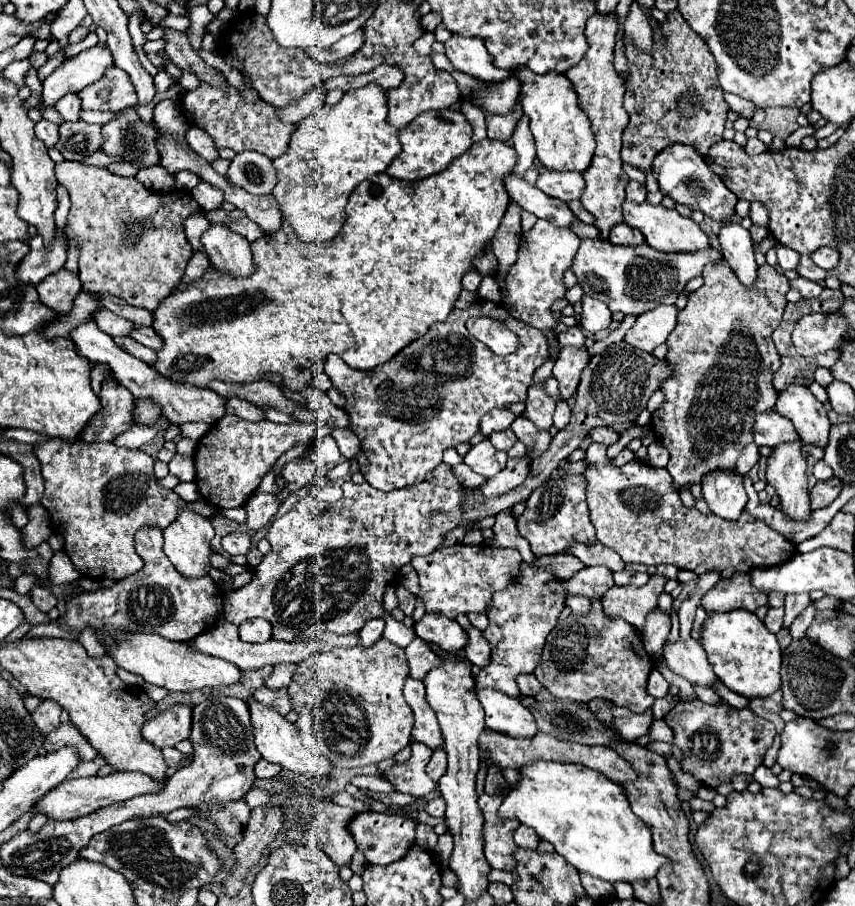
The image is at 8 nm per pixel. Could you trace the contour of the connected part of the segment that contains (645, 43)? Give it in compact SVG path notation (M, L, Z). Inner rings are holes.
M635 1L629 5L629 13L625 17L623 29L625 29L625 35L629 35L639 49L651 51L653 29L649 25L649 17L645 17L645 13L641 13L641 7L637 7Z

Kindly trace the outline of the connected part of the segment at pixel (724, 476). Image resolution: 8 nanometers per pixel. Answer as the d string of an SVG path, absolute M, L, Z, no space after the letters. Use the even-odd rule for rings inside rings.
M713 471L701 481L701 491L711 513L723 519L737 519L747 503L743 477L737 471Z

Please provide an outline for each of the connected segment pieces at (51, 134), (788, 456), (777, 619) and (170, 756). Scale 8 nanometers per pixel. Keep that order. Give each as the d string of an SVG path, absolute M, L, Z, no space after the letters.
M41 119L37 125L35 125L35 135L47 145L47 147L53 147L57 141L59 141L59 127L51 121L45 121Z
M801 441L775 445L767 457L767 483L775 487L781 509L795 519L809 519L809 491L805 473L805 455L801 451Z
M769 607L763 623L765 623L765 627L767 627L771 633L777 633L777 631L783 627L783 609L781 609L781 607L779 607L779 609Z
M165 747L165 749L161 749L161 753L163 753L163 757L165 757L165 761L167 761L169 767L177 765L181 759L191 759L191 755L183 755L183 753L179 753L175 747Z

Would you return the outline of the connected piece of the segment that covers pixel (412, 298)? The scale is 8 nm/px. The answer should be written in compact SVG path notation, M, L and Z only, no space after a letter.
M443 109L443 111L425 111L421 115L417 115L405 129L399 131L399 139L401 139L401 153L391 161L391 165L385 169L385 173L373 175L367 181L363 181L351 195L349 195L349 203L347 203L347 219L343 223L343 231L341 235L337 235L333 241L329 243L303 243L297 233L291 229L291 225L287 221L283 221L279 233L273 235L263 235L261 239L251 243L253 249L253 265L257 265L253 277L225 277L225 273L221 273L215 265L211 265L205 275L187 285L185 289L177 289L173 291L169 297L165 297L159 307L153 311L153 329L155 333L161 337L161 341L165 341L165 345L157 351L157 361L153 363L153 369L159 371L161 377L173 379L177 383L189 383L195 385L199 389L207 389L207 383L213 379L219 381L229 381L229 383L253 383L257 379L261 379L267 373L277 373L281 375L281 385L293 393L299 393L307 383L311 383L311 379L315 377L315 373L319 373L323 369L323 363L327 359L329 353L339 355L351 369L373 369L379 367L387 361L391 361L403 347L407 347L411 341L423 337L429 329L431 323L437 321L445 321L447 315L453 311L453 303L457 301L459 293L461 293L461 277L463 273L467 273L469 269L473 269L473 257L477 253L481 253L485 249L487 243L491 243L497 227L501 225L501 219L507 211L509 205L509 195L503 189L503 177L507 173L513 171L517 155L515 149L503 141L491 141L485 139L481 143L475 143L471 147L471 125L465 119L465 115L461 111L455 109Z

